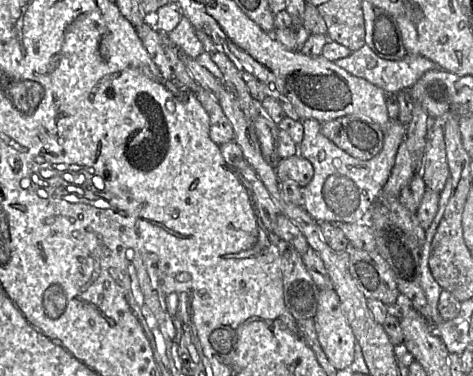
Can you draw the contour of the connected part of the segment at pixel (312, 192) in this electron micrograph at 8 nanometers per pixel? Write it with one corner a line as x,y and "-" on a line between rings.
304,119
302,124
304,136
302,142
298,145
298,154
309,160
314,167
312,180
302,188
304,208
318,223
355,223
364,221
388,180
397,151
406,135
406,125
400,123
397,119
390,120
385,127
382,127
384,131
384,145
381,152
370,160
359,160
326,138
321,133
321,123
319,121
315,119

